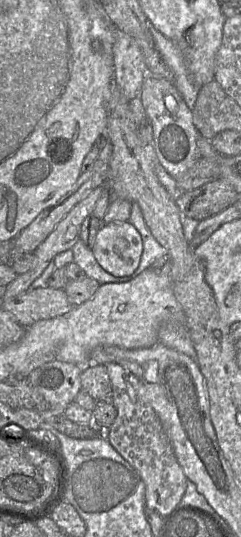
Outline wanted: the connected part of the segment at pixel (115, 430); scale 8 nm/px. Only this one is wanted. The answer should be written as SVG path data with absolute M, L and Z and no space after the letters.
M106 363L105 366L112 386L111 400L117 410L113 424L105 430L105 437L143 480L146 510L163 517L180 503L188 479L178 463L159 417L146 398L143 382L119 364Z

